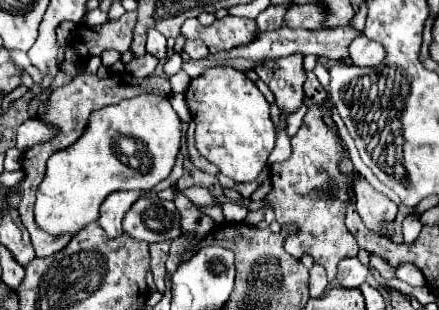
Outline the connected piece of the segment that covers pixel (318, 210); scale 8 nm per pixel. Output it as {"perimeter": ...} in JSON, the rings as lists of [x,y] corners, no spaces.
{"perimeter":[[[305,98],[309,112],[303,118],[301,128],[297,130],[297,134],[291,138],[291,148],[293,154],[289,160],[273,164],[269,170],[269,178],[271,178],[271,192],[265,196],[265,202],[273,208],[275,218],[281,226],[287,224],[297,224],[297,236],[287,236],[285,238],[285,252],[297,260],[301,260],[303,256],[311,256],[315,264],[321,264],[327,270],[327,278],[329,282],[335,280],[337,276],[337,264],[347,258],[347,256],[357,256],[359,246],[357,240],[351,232],[347,232],[343,218],[345,218],[345,206],[349,200],[349,184],[347,178],[337,170],[337,162],[341,158],[341,144],[335,138],[335,134],[331,130],[327,130],[327,126],[321,120],[321,110],[319,106],[315,106],[309,98]]]}

